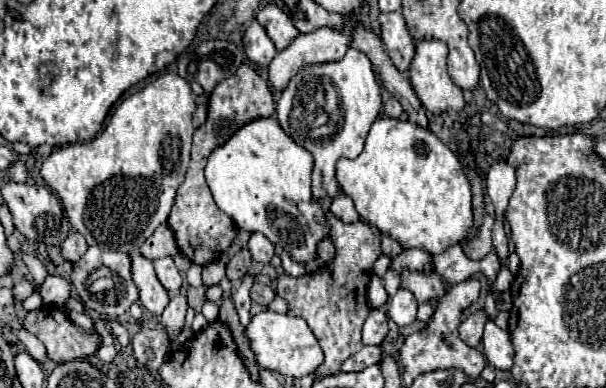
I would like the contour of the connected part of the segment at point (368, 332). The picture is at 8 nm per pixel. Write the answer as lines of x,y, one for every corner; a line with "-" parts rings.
381,310
371,312
363,324
363,344
381,344
387,332
387,316

